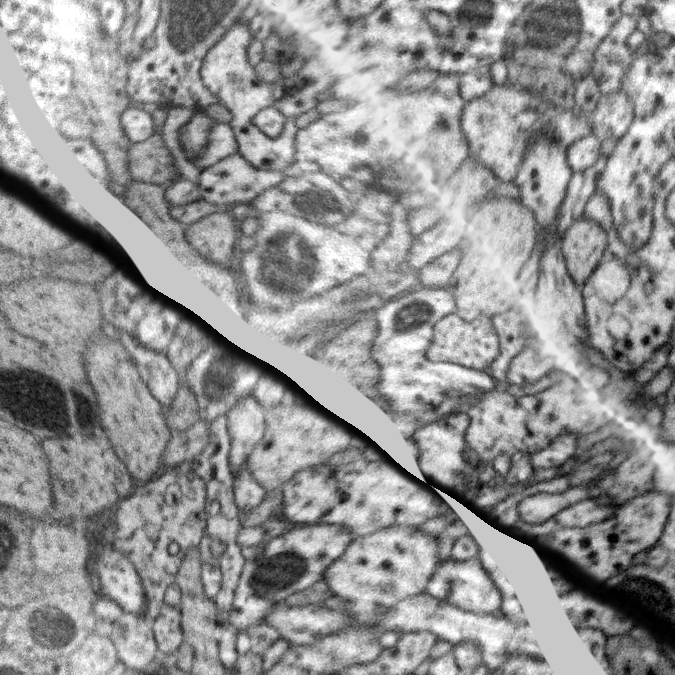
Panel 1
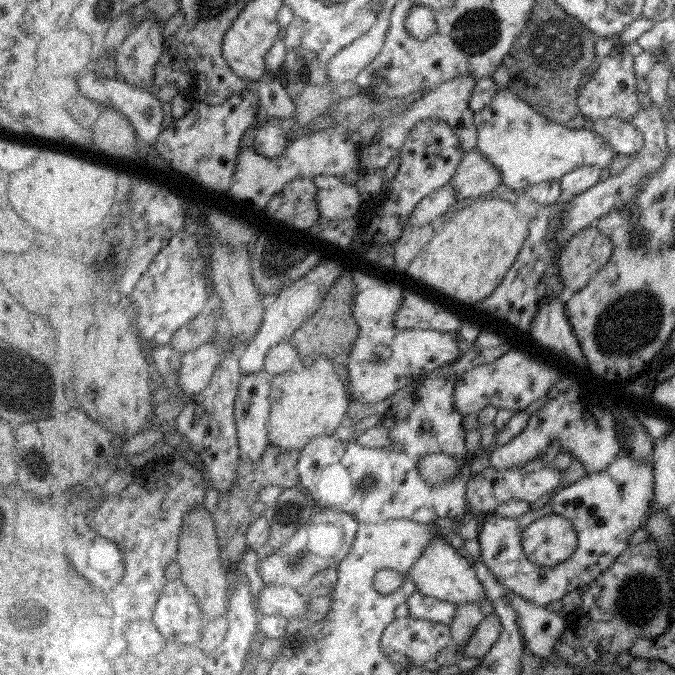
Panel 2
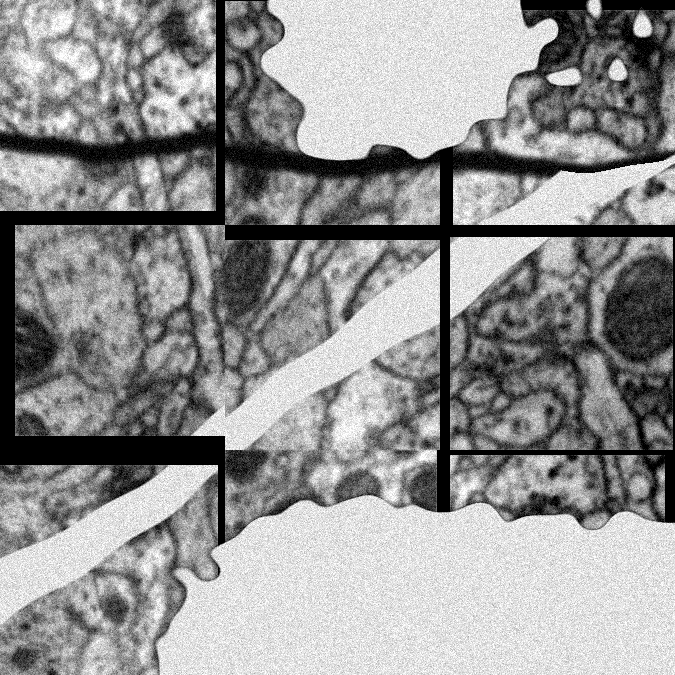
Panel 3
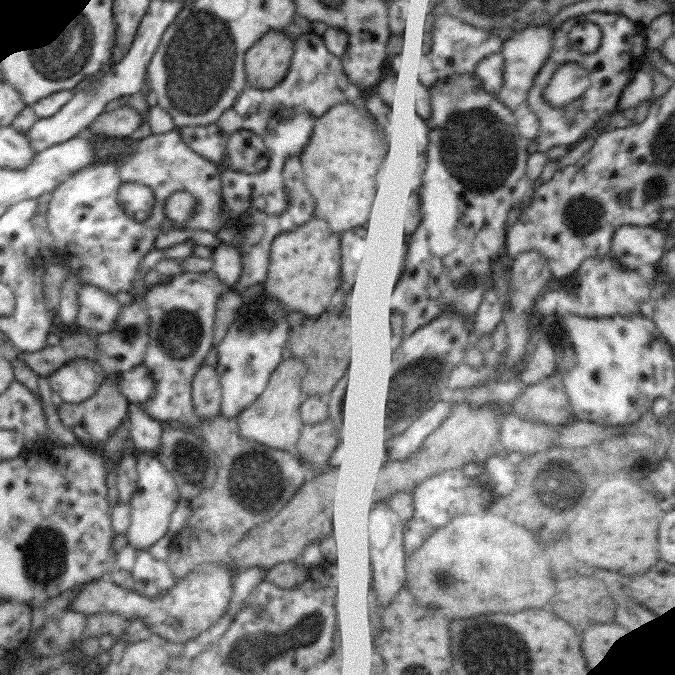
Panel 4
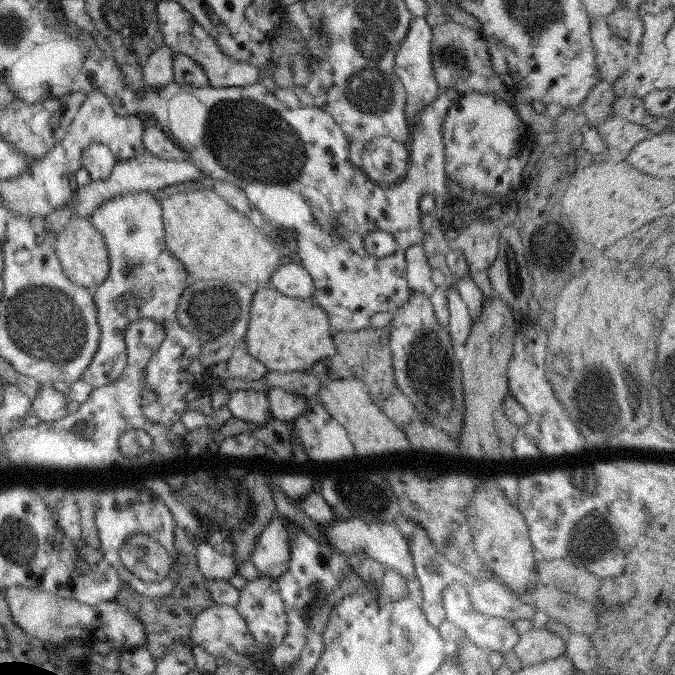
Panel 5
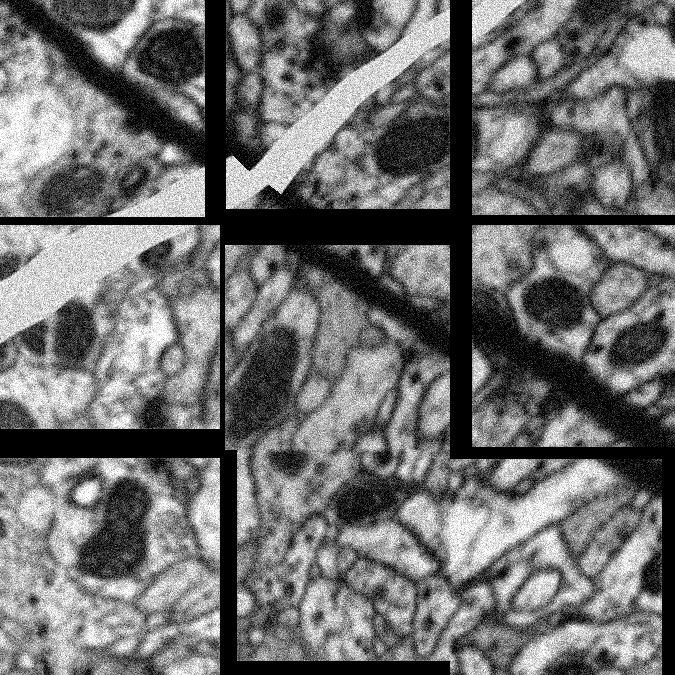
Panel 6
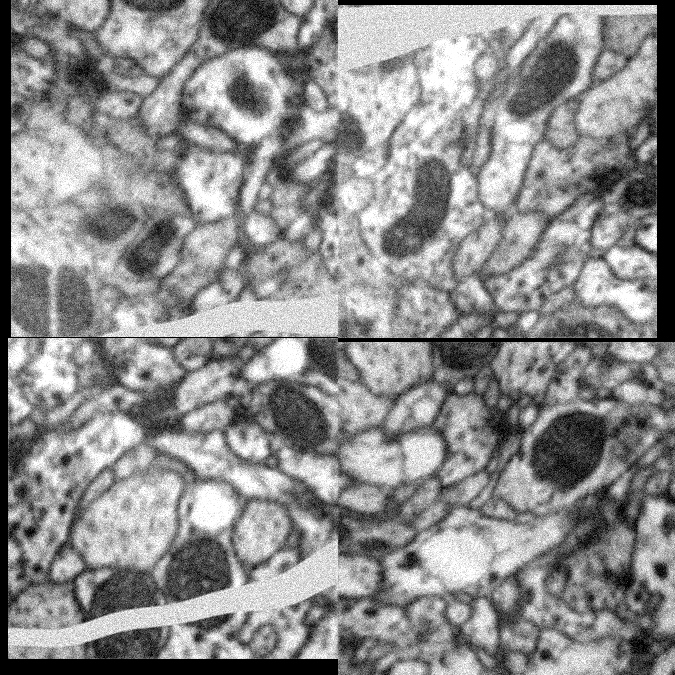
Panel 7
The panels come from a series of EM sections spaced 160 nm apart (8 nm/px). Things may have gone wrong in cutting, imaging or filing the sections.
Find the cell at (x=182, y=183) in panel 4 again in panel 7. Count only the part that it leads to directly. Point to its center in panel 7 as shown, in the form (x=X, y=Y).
(x=561, y=453)

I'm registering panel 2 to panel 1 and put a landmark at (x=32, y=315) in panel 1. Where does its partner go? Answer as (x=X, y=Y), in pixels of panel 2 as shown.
(x=47, y=305)

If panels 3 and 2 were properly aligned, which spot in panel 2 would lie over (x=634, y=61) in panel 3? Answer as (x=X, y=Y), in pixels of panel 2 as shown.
(x=645, y=70)

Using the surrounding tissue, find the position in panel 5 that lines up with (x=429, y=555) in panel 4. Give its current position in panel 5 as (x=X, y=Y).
(x=567, y=415)

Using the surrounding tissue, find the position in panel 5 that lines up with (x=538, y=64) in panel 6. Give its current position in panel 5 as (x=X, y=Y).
(x=168, y=60)

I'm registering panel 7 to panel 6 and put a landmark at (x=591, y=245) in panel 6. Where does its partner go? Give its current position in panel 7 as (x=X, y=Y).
(x=232, y=486)

